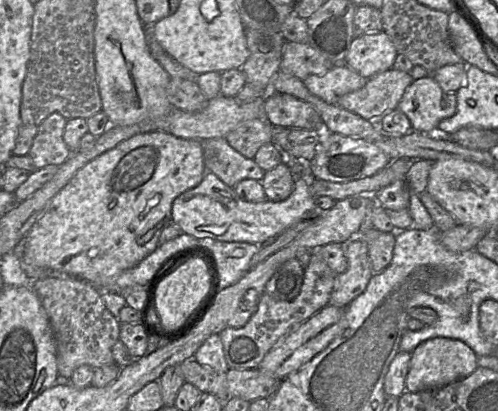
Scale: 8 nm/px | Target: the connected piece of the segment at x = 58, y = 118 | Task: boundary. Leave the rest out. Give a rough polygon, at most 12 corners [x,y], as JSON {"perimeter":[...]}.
{"perimeter":[[52,113],[38,127],[28,155],[37,169],[72,154],[67,120]]}

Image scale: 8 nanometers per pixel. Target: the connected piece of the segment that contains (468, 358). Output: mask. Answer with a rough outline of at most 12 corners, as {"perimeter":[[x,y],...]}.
{"perimeter":[[433,338],[411,352],[405,391],[437,389],[478,368],[460,340]]}

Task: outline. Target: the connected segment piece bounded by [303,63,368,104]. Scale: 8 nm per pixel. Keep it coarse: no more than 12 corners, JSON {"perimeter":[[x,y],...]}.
{"perimeter":[[346,64],[303,80],[328,104],[362,88],[367,78]]}

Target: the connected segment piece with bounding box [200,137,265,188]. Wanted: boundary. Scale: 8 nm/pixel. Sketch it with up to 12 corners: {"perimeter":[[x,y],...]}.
{"perimeter":[[224,138],[200,141],[206,170],[234,188],[262,181],[254,161]]}

